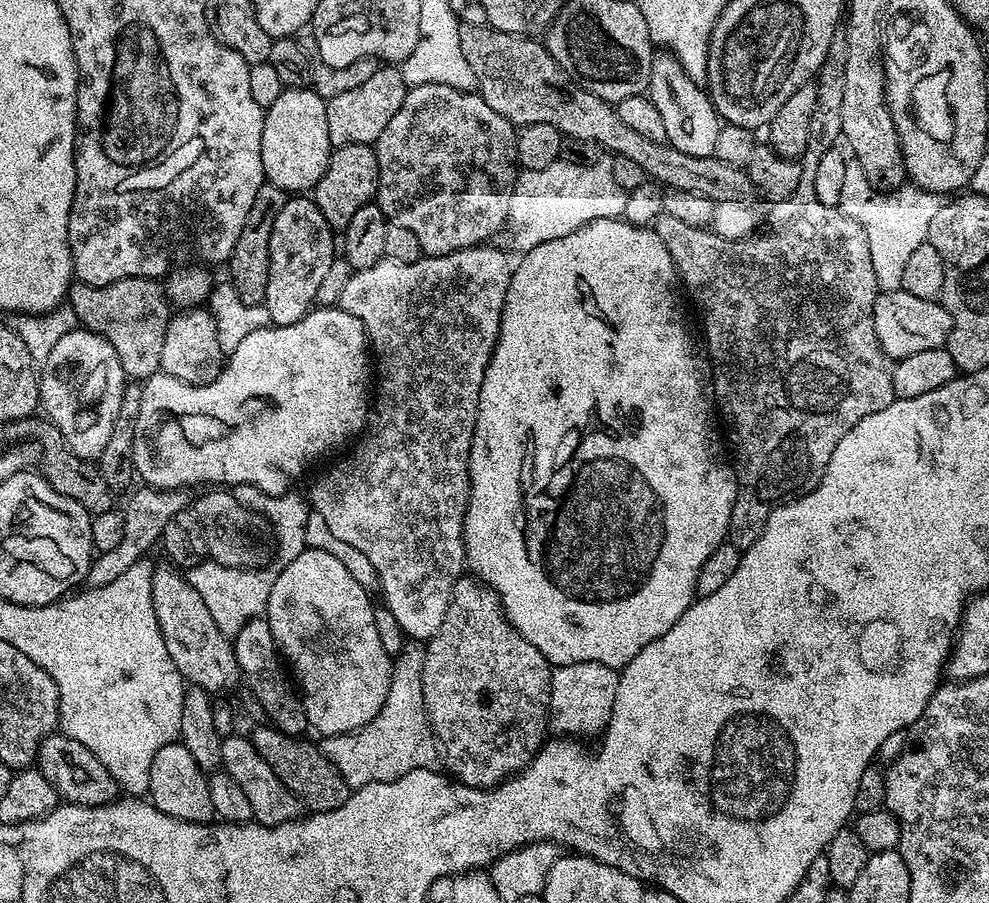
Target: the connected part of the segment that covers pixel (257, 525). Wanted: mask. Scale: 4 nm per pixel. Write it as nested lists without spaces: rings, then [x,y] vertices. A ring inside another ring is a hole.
[[[204,490],[200,497],[195,497],[194,511],[202,526],[202,534],[206,538],[208,556],[222,566],[231,568],[258,568],[265,563],[268,547],[273,547],[274,540],[270,535],[270,525],[260,513],[250,510],[238,498],[234,498],[228,490]]]

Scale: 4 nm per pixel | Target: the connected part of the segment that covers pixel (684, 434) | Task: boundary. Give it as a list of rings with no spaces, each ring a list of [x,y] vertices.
[[[598,218],[586,222],[578,230],[566,234],[562,238],[554,238],[550,242],[542,242],[542,246],[534,246],[534,250],[523,253],[518,263],[513,267],[510,278],[510,290],[506,294],[506,302],[502,310],[502,322],[498,342],[494,346],[494,354],[486,366],[486,374],[482,378],[482,390],[478,398],[478,414],[470,446],[470,462],[468,463],[468,514],[466,517],[466,543],[464,554],[469,569],[479,579],[483,580],[489,588],[493,588],[500,595],[500,605],[504,607],[504,615],[518,631],[526,642],[538,646],[538,650],[553,666],[570,664],[574,662],[602,662],[602,666],[610,666],[617,670],[623,669],[634,657],[639,656],[641,650],[654,638],[666,634],[678,618],[694,603],[696,596],[696,583],[698,570],[702,570],[702,562],[710,558],[718,550],[718,546],[725,543],[728,534],[728,523],[736,505],[738,491],[738,477],[733,465],[724,457],[723,443],[716,444],[712,437],[712,412],[714,416],[714,389],[710,383],[710,372],[706,367],[705,357],[696,349],[692,341],[692,332],[684,321],[684,308],[680,305],[680,292],[678,287],[678,273],[674,262],[670,258],[670,250],[666,250],[666,242],[658,238],[658,234],[651,227],[637,226],[628,223],[623,218]]]

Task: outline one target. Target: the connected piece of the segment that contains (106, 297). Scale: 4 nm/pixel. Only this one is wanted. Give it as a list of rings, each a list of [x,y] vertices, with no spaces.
[[[146,276],[122,278],[104,286],[90,286],[74,282],[67,299],[75,312],[77,321],[87,331],[106,338],[110,348],[118,354],[125,377],[143,382],[160,371],[162,341],[166,338],[166,326],[170,319],[166,292],[155,279]]]

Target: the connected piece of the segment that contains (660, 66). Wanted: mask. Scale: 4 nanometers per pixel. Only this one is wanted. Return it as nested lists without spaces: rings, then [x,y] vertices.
[[[671,54],[653,55],[652,73],[648,83],[647,97],[658,106],[662,122],[666,125],[667,143],[673,144],[682,154],[710,156],[714,153],[714,142],[718,142],[718,130],[722,123],[712,104],[712,97],[695,79],[686,74],[679,60]]]

